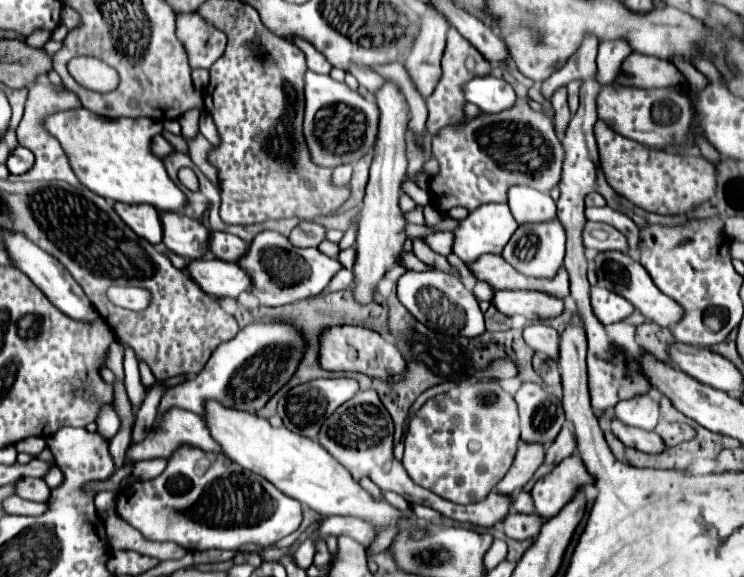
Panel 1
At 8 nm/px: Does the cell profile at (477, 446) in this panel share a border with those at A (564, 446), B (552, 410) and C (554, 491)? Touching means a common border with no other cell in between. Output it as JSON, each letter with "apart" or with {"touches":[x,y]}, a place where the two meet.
{"A":"apart","B":{"touches":[518,417]},"C":"apart"}

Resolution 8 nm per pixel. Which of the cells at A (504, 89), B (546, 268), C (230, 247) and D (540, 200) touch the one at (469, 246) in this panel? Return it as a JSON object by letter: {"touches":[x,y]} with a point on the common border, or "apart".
{"A":"apart","B":{"touches":[509,239]},"C":"apart","D":{"touches":[511,213]}}

